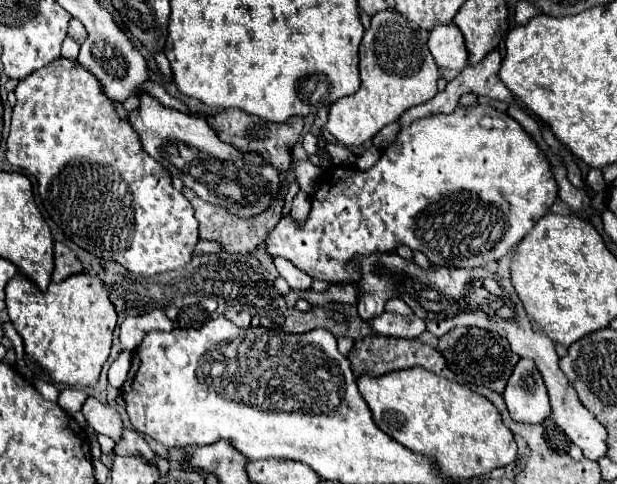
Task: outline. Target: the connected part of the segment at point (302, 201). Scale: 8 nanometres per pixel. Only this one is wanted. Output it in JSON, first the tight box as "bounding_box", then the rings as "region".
{"bounding_box":[290,191,310,221],"region":[[[298,191],[298,195],[292,201],[290,213],[294,213],[294,217],[298,217],[298,221],[302,221],[302,217],[306,217],[308,209],[310,209],[310,197],[304,191]]]}

